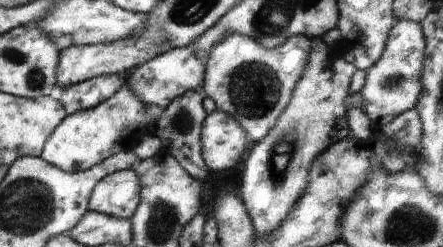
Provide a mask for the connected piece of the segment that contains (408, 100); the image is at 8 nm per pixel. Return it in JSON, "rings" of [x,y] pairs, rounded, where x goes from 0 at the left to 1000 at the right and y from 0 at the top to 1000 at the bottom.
{"rings":[[[898,85],[883,121],[865,227],[826,283],[819,356],[810,368],[822,417],[815,437],[835,494],[876,506],[916,445],[937,441],[955,372],[957,247],[964,243],[964,158],[955,109],[932,85]]]}

